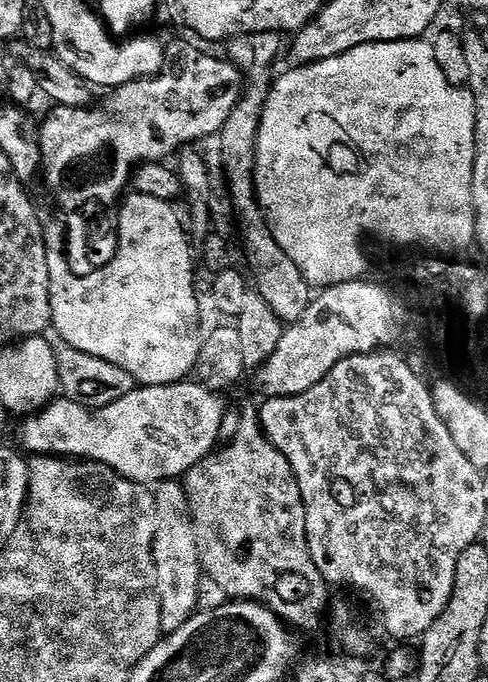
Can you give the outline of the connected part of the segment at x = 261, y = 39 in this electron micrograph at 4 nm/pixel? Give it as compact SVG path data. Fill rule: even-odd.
M255 32L254 34L233 36L231 40L227 41L227 59L231 60L244 75L244 95L236 103L234 110L230 110L230 118L226 118L222 130L218 133L218 141L220 140L220 156L224 159L224 176L228 179L228 192L232 195L233 206L236 207L236 220L240 223L240 236L244 239L244 252L248 255L248 268L252 271L252 274L250 273L251 283L254 285L254 290L262 298L266 298L266 306L270 306L270 310L274 310L274 314L281 322L289 325L298 318L302 318L302 314L306 314L306 310L313 302L314 292L306 282L306 278L302 278L302 270L298 270L298 266L294 266L294 262L290 262L286 250L282 250L282 246L278 246L278 242L274 242L274 234L270 230L264 209L260 206L260 199L256 197L256 143L258 142L260 119L268 101L268 92L272 89L274 79L272 67L275 66L276 59L282 56L280 40L282 40L282 36L279 32Z

